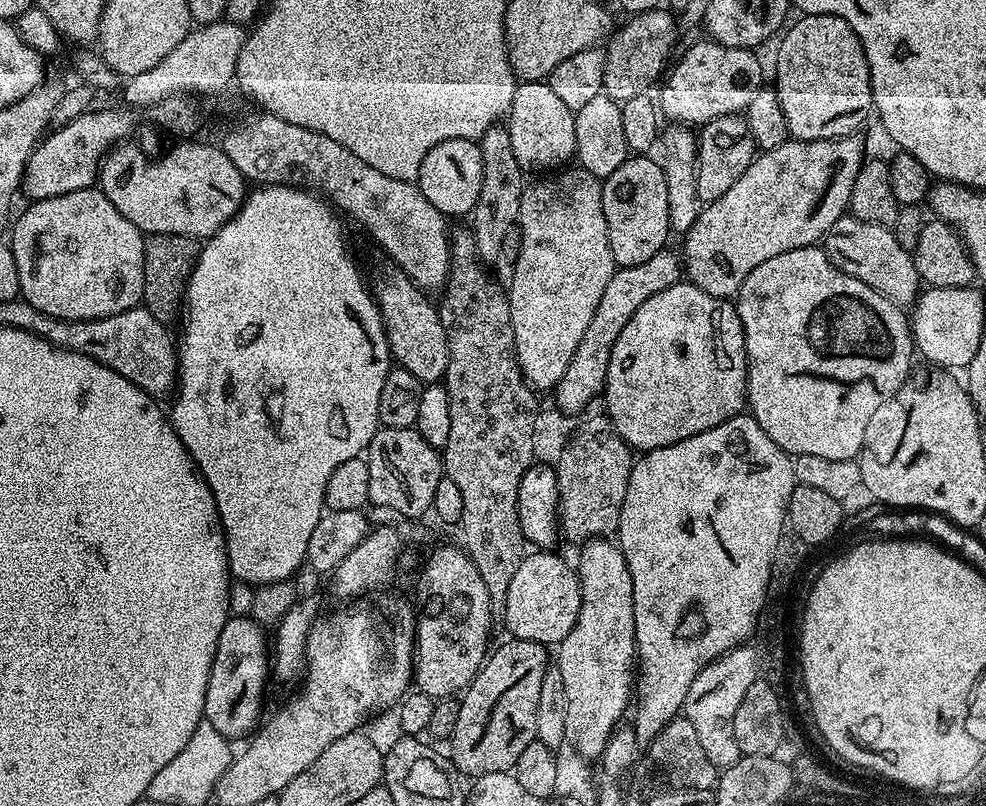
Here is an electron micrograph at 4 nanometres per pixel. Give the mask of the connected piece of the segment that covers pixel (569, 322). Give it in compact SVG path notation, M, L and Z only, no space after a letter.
M572 167L545 175L537 179L540 180L537 184L529 183L520 197L518 227L521 248L515 270L510 274L507 293L511 324L514 326L516 359L525 380L540 392L553 389L566 372L573 360L574 350L597 310L602 292L616 269L610 254L605 212L602 210L601 181L584 168Z

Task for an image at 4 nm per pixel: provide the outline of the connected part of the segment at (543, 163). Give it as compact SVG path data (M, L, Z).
M523 81L517 85L506 117L506 129L512 153L523 173L544 174L567 165L575 157L575 113L545 81Z

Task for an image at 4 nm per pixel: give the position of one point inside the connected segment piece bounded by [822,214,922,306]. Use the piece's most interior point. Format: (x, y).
(871, 252)

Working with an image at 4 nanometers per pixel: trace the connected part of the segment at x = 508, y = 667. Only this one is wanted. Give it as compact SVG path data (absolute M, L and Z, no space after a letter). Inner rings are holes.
M508 638L505 644L491 649L479 674L473 678L459 701L458 722L450 737L452 760L460 772L469 778L477 778L495 772L507 772L515 769L518 754L526 750L536 739L536 719L538 718L538 694L542 694L542 678L550 666L550 652L538 642Z

